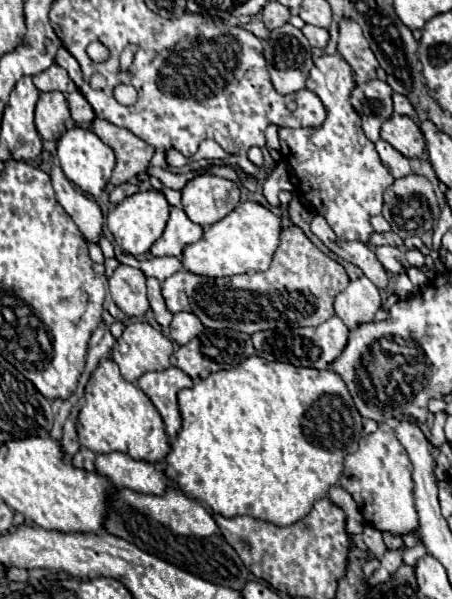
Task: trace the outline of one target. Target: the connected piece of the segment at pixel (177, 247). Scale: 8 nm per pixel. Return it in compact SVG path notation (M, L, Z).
M171 208L163 236L151 246L153 256L181 256L181 250L187 244L193 244L201 238L203 228L187 218L181 208Z

